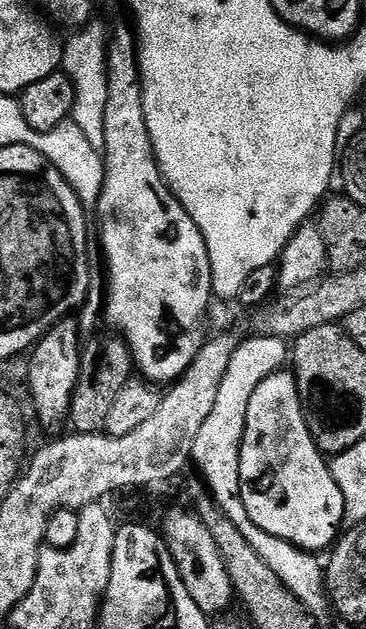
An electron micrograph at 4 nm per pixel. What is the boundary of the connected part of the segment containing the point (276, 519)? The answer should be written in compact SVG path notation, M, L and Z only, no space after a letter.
M278 369L251 392L239 480L247 516L263 532L287 540L298 551L328 551L346 525L345 497L335 484L332 465L311 436L296 377L288 369Z

